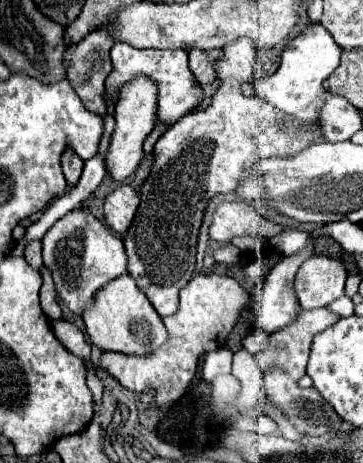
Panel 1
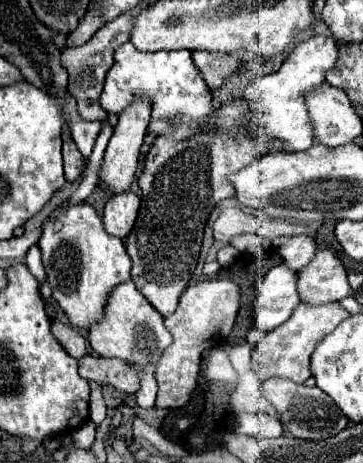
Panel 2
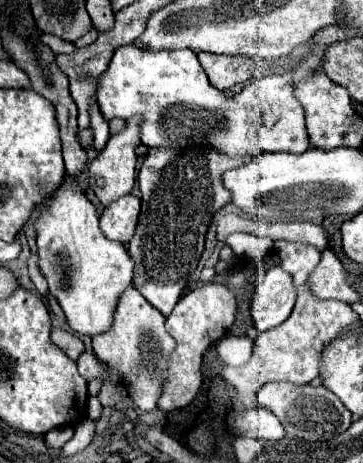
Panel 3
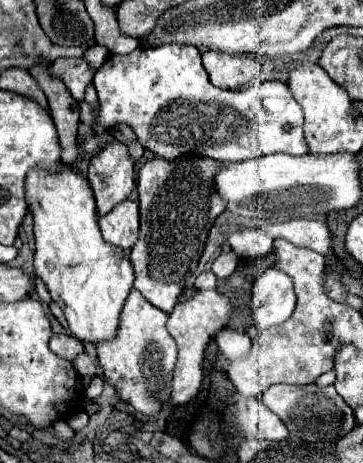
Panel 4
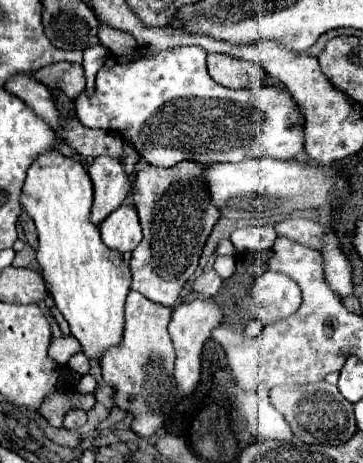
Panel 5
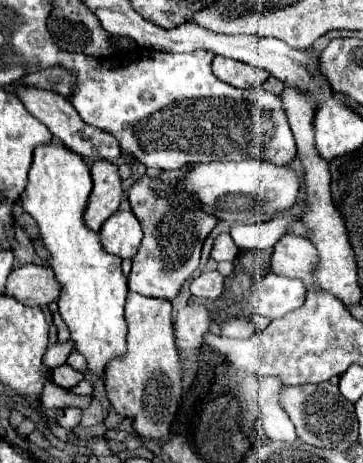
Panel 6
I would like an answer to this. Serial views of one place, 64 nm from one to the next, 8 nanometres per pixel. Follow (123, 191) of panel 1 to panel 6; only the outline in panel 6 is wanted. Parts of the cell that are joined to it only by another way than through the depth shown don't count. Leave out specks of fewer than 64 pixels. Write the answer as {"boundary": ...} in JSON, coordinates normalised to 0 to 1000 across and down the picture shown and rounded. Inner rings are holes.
{"boundary":[[[358,454],[314,458],[275,492],[275,523],[292,544],[331,557],[369,557],[391,518],[391,492]]]}

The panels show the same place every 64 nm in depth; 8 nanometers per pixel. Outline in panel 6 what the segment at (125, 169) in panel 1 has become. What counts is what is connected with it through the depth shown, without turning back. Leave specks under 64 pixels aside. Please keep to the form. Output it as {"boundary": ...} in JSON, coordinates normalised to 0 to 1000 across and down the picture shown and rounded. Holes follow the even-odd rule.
{"boundary":[[[270,346],[248,359],[259,406],[253,423],[242,432],[242,449],[231,462],[231,475],[242,492],[259,501],[275,497],[275,488],[325,454],[336,436],[336,384],[325,376],[325,359],[303,346]]]}

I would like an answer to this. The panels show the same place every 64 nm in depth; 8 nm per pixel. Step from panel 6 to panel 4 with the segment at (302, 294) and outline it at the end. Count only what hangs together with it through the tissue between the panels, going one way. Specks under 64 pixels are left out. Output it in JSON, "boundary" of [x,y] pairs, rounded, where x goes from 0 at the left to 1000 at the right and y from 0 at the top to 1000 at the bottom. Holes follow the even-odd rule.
{"boundary":[[[738,579],[700,609],[694,635],[694,683],[716,713],[777,700],[815,661],[815,635],[804,600],[766,579]]]}

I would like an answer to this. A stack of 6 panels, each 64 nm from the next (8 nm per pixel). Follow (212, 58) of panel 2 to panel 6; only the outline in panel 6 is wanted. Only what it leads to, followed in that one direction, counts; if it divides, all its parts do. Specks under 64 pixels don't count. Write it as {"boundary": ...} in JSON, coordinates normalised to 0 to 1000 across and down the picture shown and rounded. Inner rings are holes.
{"boundary":[[[590,121],[584,156],[601,173],[645,190],[711,190],[744,164],[722,147],[705,147],[639,125],[617,125],[617,121]]]}

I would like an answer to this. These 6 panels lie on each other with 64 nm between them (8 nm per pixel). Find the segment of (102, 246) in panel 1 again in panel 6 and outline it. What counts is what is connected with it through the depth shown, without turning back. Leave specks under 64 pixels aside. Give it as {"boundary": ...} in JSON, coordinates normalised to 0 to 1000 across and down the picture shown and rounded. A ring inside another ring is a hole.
{"boundary":[[[132,307],[94,324],[94,350],[77,376],[77,397],[55,423],[61,449],[105,479],[110,518],[132,544],[127,575],[143,579],[154,609],[165,613],[165,648],[160,674],[193,708],[193,734],[209,739],[209,756],[226,760],[242,778],[242,795],[253,803],[287,808],[287,790],[309,769],[331,769],[347,756],[347,695],[342,695],[342,652],[353,639],[353,596],[336,587],[336,562],[287,544],[270,501],[253,501],[231,484],[237,436],[253,415],[253,384],[248,363],[237,350],[204,333],[198,324],[176,320],[160,307]]]}

